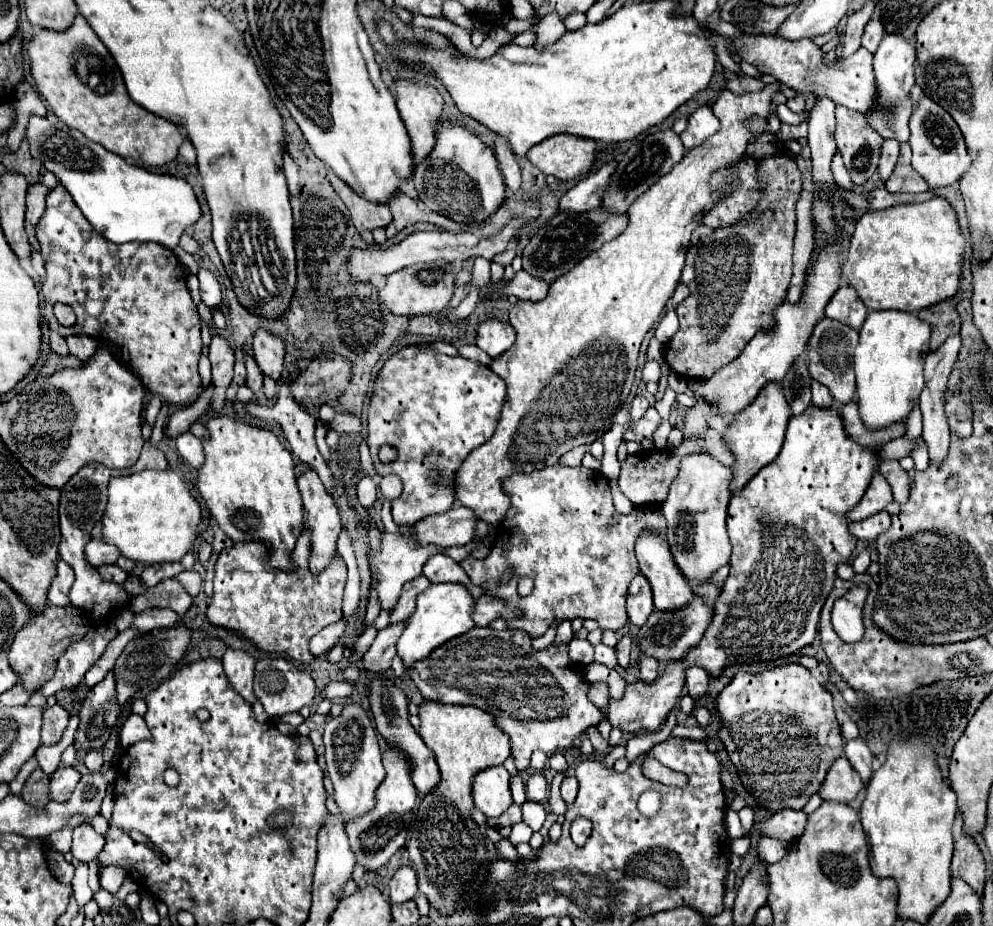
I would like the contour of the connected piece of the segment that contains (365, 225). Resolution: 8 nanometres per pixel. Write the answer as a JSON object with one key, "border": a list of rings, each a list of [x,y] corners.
{"border":[[[329,170],[329,180],[339,198],[349,208],[357,232],[387,228],[391,224],[391,212],[387,204],[371,204],[369,200],[363,200],[363,196],[351,192],[351,188],[347,188],[347,184],[343,184],[343,180],[339,180],[331,170]]]}

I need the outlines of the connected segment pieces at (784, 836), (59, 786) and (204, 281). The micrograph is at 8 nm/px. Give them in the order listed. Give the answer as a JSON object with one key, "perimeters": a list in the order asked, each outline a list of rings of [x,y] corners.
{"perimeters":[[[[781,810],[769,816],[763,816],[757,822],[757,832],[761,836],[785,840],[785,842],[795,842],[801,834],[803,828],[807,826],[807,814],[801,810]]],[[[59,766],[51,776],[51,798],[55,802],[67,802],[81,780],[81,774],[75,766]]],[[[205,268],[199,270],[197,278],[201,282],[201,300],[203,300],[203,304],[207,308],[219,306],[221,300],[223,300],[223,296],[221,296],[221,286],[219,286],[217,278],[209,270],[205,270]]]]}

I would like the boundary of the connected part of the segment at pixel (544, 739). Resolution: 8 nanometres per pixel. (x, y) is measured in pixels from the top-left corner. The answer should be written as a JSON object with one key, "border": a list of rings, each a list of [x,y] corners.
{"border":[[[475,626],[471,632],[451,640],[451,644],[437,648],[427,660],[423,660],[423,664],[415,664],[409,674],[423,698],[437,700],[441,704],[471,704],[495,716],[499,728],[511,736],[513,758],[519,772],[529,768],[529,758],[535,750],[543,750],[545,754],[567,750],[577,736],[581,736],[589,726],[597,726],[603,716],[587,698],[589,682],[569,660],[567,646],[547,646],[545,650],[535,652],[527,632],[519,630],[491,630]]]}

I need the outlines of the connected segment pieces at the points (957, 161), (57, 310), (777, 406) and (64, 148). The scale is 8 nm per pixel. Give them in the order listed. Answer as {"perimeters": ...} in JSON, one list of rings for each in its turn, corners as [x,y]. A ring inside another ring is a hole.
{"perimeters":[[[[921,96],[917,108],[913,110],[913,116],[911,116],[909,126],[911,126],[909,146],[911,146],[911,150],[913,150],[911,166],[913,166],[913,170],[929,184],[929,188],[951,186],[951,184],[957,182],[959,176],[963,176],[963,172],[971,166],[971,158],[967,156],[965,140],[963,140],[963,134],[959,132],[959,126],[957,126],[955,120],[951,120],[951,116],[949,116],[939,104],[935,104],[931,98]]],[[[58,302],[53,307],[54,315],[57,316],[57,320],[63,324],[63,326],[71,326],[75,322],[75,314],[71,310],[71,306]]],[[[767,384],[759,392],[759,396],[745,410],[741,410],[733,418],[731,426],[723,434],[725,446],[735,456],[735,462],[731,464],[731,470],[733,470],[733,478],[731,478],[731,484],[729,484],[731,494],[741,490],[767,462],[773,462],[777,458],[777,454],[781,450],[781,444],[783,444],[787,422],[789,422],[787,400],[783,400],[783,392],[779,392],[779,384]],[[763,442],[767,442],[767,446]]],[[[33,114],[27,124],[25,140],[29,142],[31,156],[41,160],[45,170],[57,176],[91,226],[115,244],[157,242],[165,248],[175,248],[185,228],[201,218],[201,206],[187,180],[127,164],[121,156],[87,140],[61,120],[57,120],[57,124],[53,120],[51,128],[47,116]]]]}

